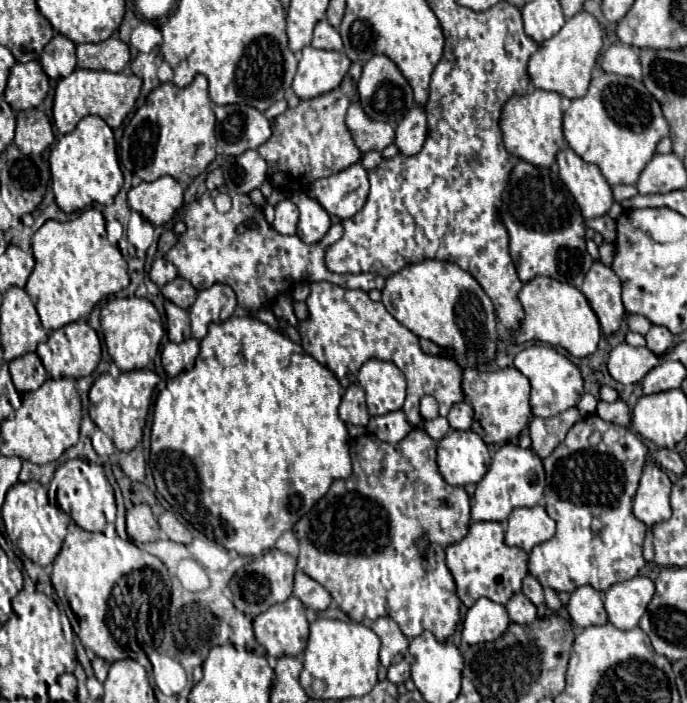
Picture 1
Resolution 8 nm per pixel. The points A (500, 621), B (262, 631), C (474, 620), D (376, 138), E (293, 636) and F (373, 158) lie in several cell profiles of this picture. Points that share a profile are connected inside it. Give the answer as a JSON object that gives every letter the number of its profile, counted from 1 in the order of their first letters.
{"A":1,"B":2,"C":1,"D":3,"E":2,"F":4}

